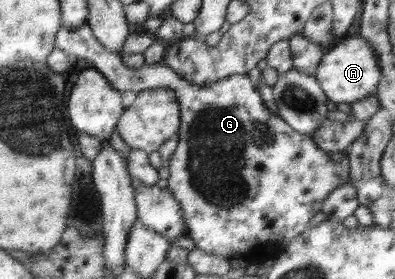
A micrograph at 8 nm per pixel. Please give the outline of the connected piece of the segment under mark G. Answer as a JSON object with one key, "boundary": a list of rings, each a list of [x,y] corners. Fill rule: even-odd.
{"boundary":[[[87,25],[79,28],[59,28],[59,30],[57,30],[57,35],[55,36],[55,48],[65,51],[65,53],[76,55],[78,58],[85,58],[92,61],[93,67],[107,78],[107,81],[113,88],[119,91],[135,91],[135,93],[139,94],[141,91],[159,89],[159,87],[165,87],[165,89],[173,91],[174,97],[177,99],[181,117],[177,134],[179,143],[177,148],[175,148],[173,155],[171,155],[170,163],[168,165],[170,175],[167,187],[171,190],[171,194],[175,196],[177,202],[179,202],[179,206],[181,206],[181,210],[183,210],[183,222],[185,222],[185,229],[188,231],[188,237],[195,242],[196,248],[198,249],[205,250],[226,259],[244,257],[247,258],[250,263],[262,263],[267,261],[267,259],[274,259],[279,253],[285,250],[284,248],[297,237],[301,231],[304,231],[309,224],[309,219],[321,211],[321,203],[327,199],[327,195],[329,195],[333,189],[337,189],[339,185],[343,185],[343,183],[350,181],[350,160],[348,154],[345,152],[327,152],[323,150],[323,148],[319,148],[310,135],[304,135],[303,133],[294,131],[285,123],[285,121],[283,121],[283,119],[280,119],[278,115],[271,113],[265,106],[263,97],[259,94],[258,88],[253,84],[253,81],[251,81],[248,74],[230,75],[209,86],[196,86],[181,78],[175,70],[171,69],[170,66],[167,66],[166,64],[162,64],[162,62],[153,65],[145,64],[143,67],[139,67],[139,69],[133,69],[127,67],[122,62],[121,56],[106,49],[106,47],[94,37],[92,29]]]}

